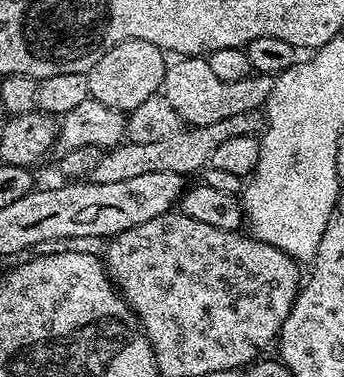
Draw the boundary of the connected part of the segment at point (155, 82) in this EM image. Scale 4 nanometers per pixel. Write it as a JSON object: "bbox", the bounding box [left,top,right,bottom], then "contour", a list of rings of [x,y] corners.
{"bbox":[86,39,167,113],"contour":[[[134,39],[118,43],[86,74],[91,98],[101,101],[101,105],[107,105],[109,109],[129,113],[139,105],[145,105],[149,97],[160,94],[167,64],[165,52],[149,41]]]}

